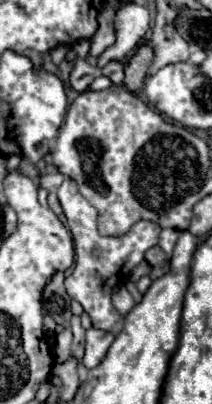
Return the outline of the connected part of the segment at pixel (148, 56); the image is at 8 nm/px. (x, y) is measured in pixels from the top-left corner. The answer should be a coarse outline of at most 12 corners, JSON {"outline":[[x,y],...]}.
{"outline":[[142,45],[126,65],[124,85],[140,91],[152,61],[152,47]]}

